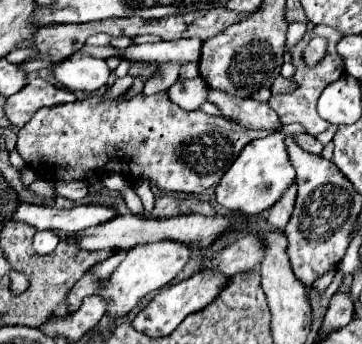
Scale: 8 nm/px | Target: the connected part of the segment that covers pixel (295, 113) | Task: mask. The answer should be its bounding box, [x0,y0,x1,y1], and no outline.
[268,26,344,136]

